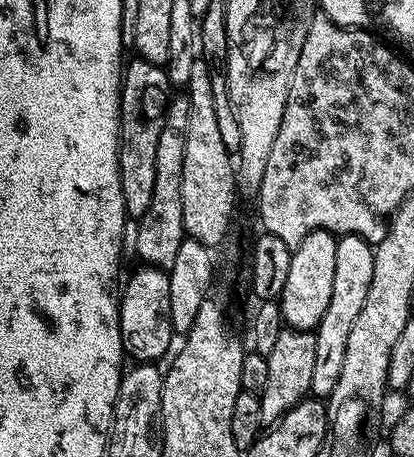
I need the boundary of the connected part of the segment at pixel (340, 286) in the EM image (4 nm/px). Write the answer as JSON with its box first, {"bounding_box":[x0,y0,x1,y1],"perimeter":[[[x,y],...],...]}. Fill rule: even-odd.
{"bounding_box":[311,234,375,400],"perimeter":[[[343,234],[337,239],[331,300],[315,331],[315,365],[311,375],[311,394],[314,398],[327,400],[331,392],[335,392],[335,384],[339,384],[339,372],[343,372],[343,359],[347,353],[347,336],[351,336],[351,327],[367,300],[367,288],[371,288],[371,275],[375,273],[373,251],[371,243],[354,234]]]}

